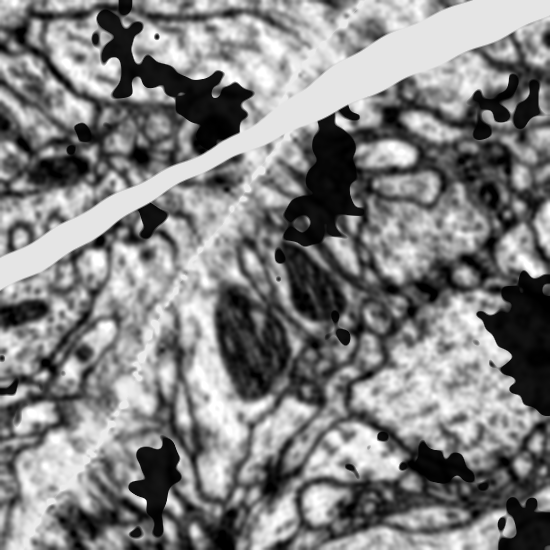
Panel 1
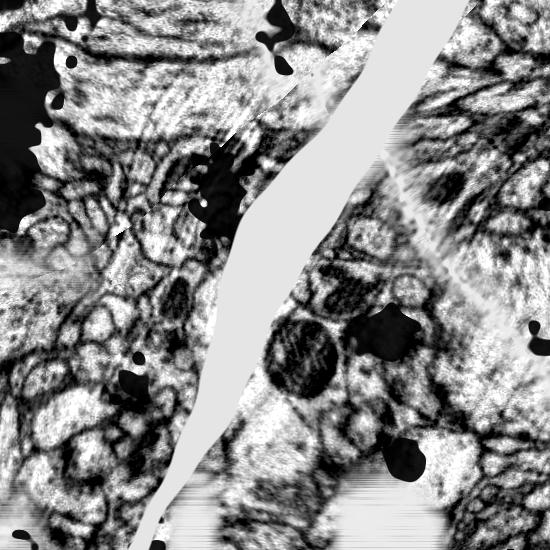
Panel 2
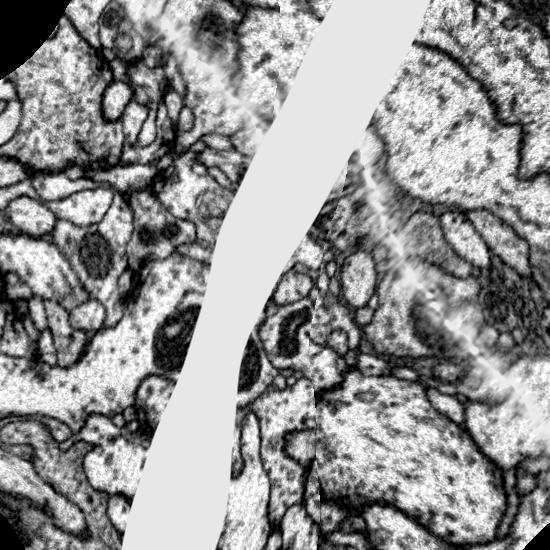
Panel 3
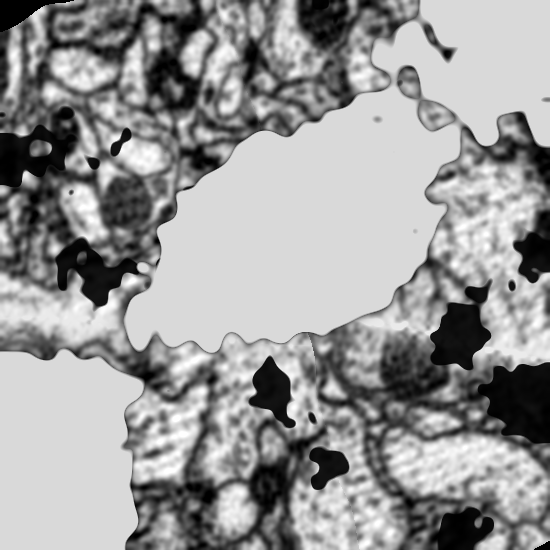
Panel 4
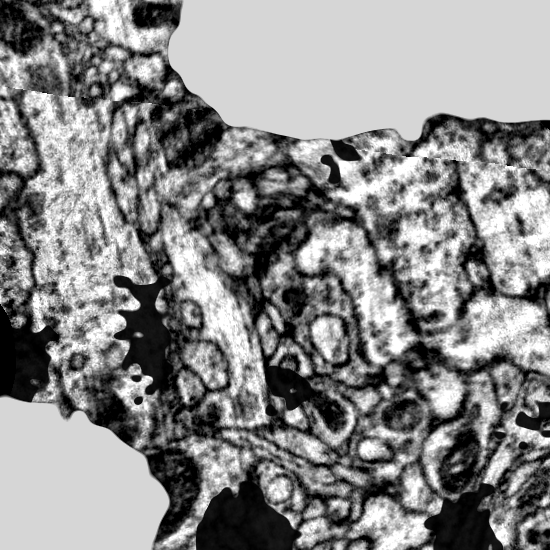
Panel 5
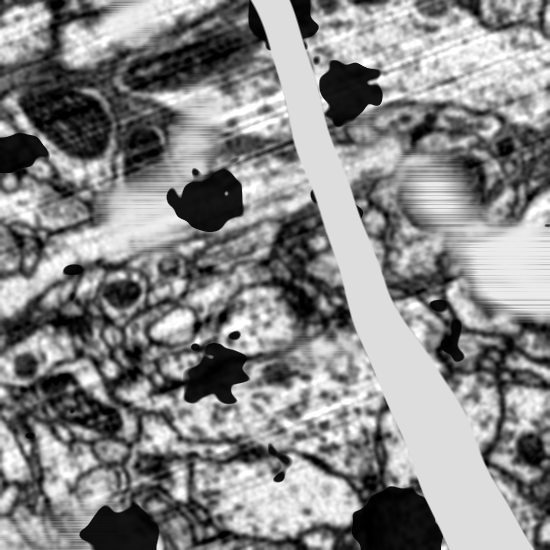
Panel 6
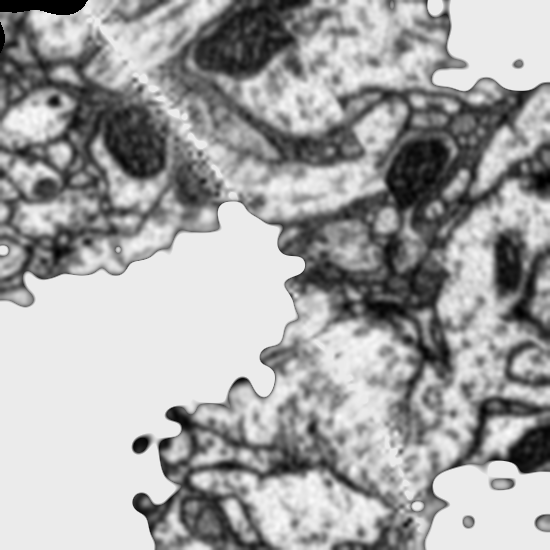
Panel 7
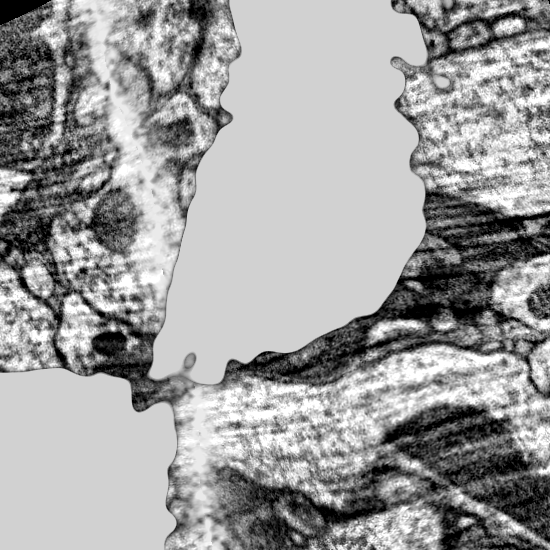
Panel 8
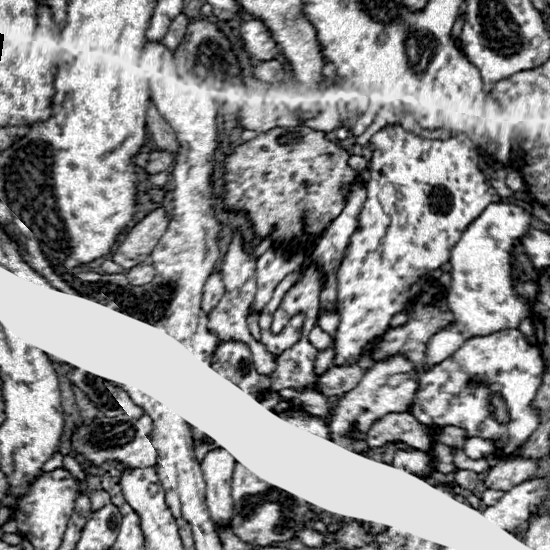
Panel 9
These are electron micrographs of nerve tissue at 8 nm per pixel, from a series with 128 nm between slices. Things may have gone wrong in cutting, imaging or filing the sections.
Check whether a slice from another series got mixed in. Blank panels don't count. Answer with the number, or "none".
8

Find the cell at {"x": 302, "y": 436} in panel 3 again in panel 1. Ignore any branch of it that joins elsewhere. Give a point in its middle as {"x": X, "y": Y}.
{"x": 370, "y": 358}

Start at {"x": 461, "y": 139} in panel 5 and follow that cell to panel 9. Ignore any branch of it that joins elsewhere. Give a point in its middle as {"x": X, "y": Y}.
{"x": 481, "y": 294}

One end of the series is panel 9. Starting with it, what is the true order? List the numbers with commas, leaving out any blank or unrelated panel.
9, 7, 6, 5, 4, 3, 2, 1

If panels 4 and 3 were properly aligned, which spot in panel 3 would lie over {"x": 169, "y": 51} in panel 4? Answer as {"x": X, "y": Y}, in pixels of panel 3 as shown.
{"x": 88, "y": 119}

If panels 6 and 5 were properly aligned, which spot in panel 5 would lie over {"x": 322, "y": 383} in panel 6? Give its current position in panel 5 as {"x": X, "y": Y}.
{"x": 394, "y": 186}

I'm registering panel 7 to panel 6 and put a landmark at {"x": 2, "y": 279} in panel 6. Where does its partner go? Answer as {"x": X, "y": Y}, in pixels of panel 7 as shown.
{"x": 12, "y": 294}

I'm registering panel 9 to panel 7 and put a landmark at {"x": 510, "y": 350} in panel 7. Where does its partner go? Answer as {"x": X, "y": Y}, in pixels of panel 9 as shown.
{"x": 397, "y": 30}

